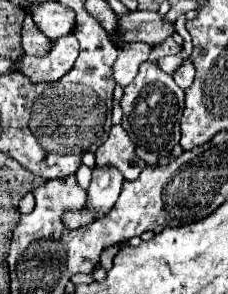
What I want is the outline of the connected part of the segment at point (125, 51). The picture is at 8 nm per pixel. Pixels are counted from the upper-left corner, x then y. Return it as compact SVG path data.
M128 43L120 49L120 55L116 59L116 63L112 65L112 73L114 73L114 81L120 85L120 87L126 87L132 83L132 79L136 77L138 73L138 67L140 63L144 63L148 59L148 53L150 53L150 47L148 43Z

